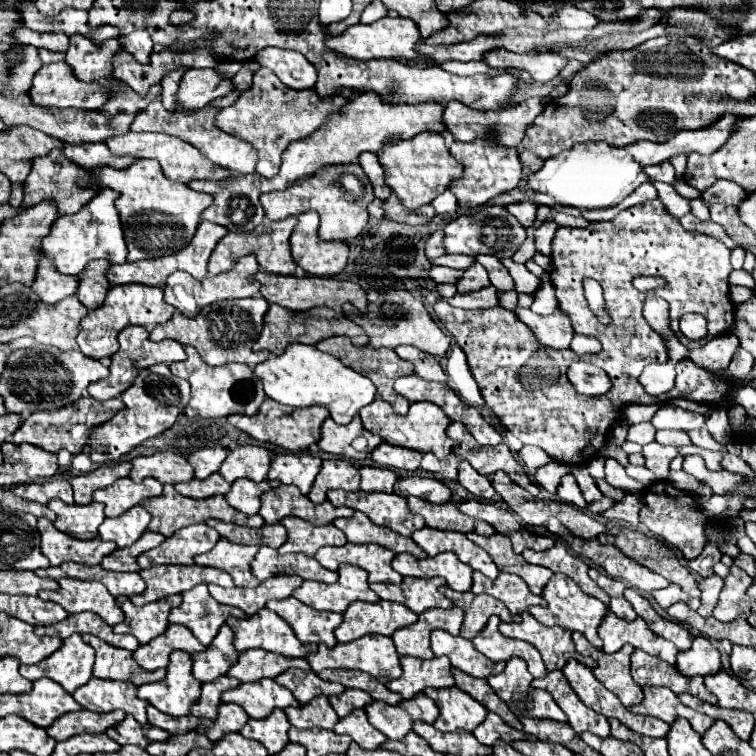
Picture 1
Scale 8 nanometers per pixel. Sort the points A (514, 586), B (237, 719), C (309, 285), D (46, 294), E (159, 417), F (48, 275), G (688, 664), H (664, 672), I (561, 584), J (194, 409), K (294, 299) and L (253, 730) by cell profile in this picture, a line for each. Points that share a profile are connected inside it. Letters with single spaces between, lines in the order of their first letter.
A
B
C K
D F
E
G
H
I
J
L

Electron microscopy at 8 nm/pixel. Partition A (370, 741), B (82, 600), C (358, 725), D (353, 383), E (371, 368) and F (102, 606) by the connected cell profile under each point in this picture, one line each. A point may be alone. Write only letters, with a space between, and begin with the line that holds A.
A C
B F
D
E

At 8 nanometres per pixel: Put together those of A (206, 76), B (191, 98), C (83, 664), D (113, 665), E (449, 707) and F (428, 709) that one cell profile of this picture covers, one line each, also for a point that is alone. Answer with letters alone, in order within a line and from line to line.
A B
C
D
E
F

